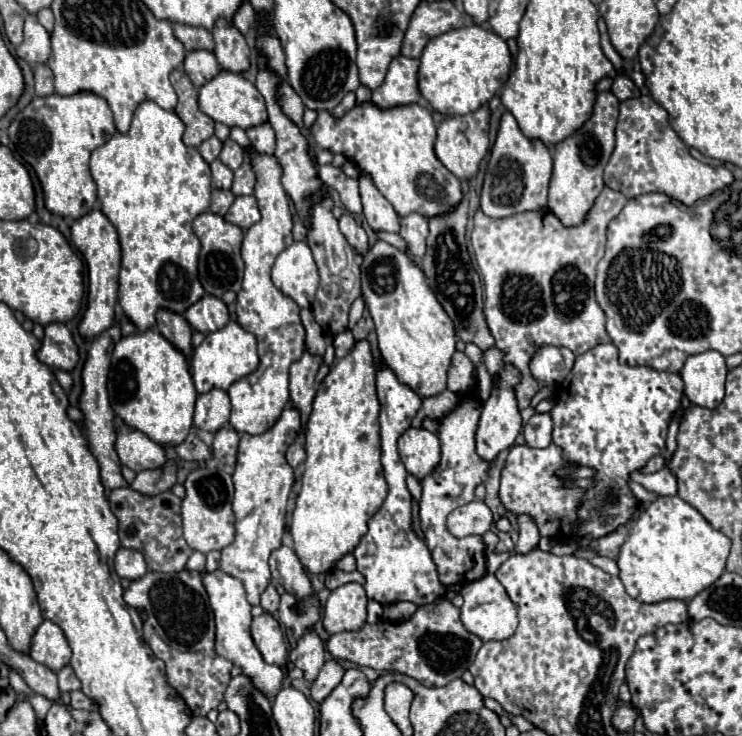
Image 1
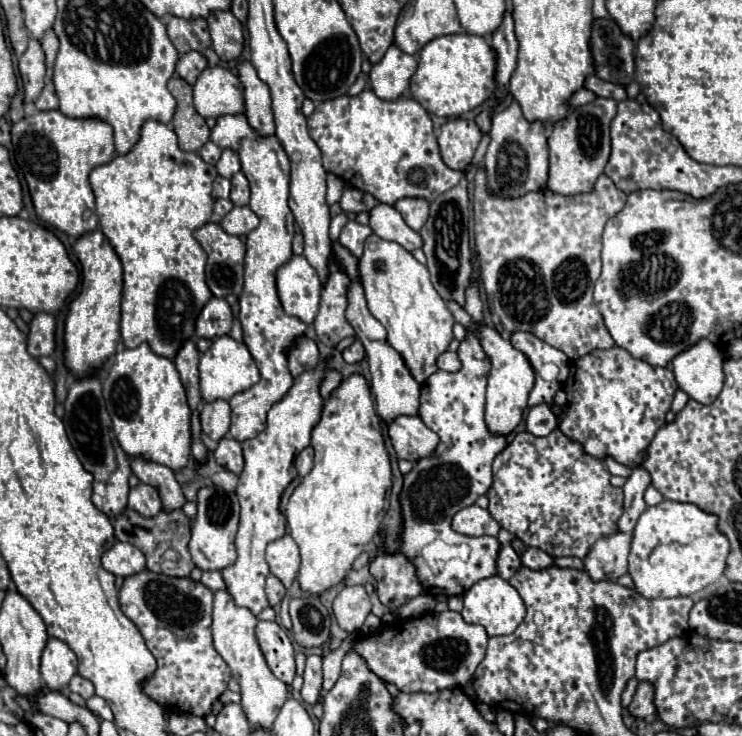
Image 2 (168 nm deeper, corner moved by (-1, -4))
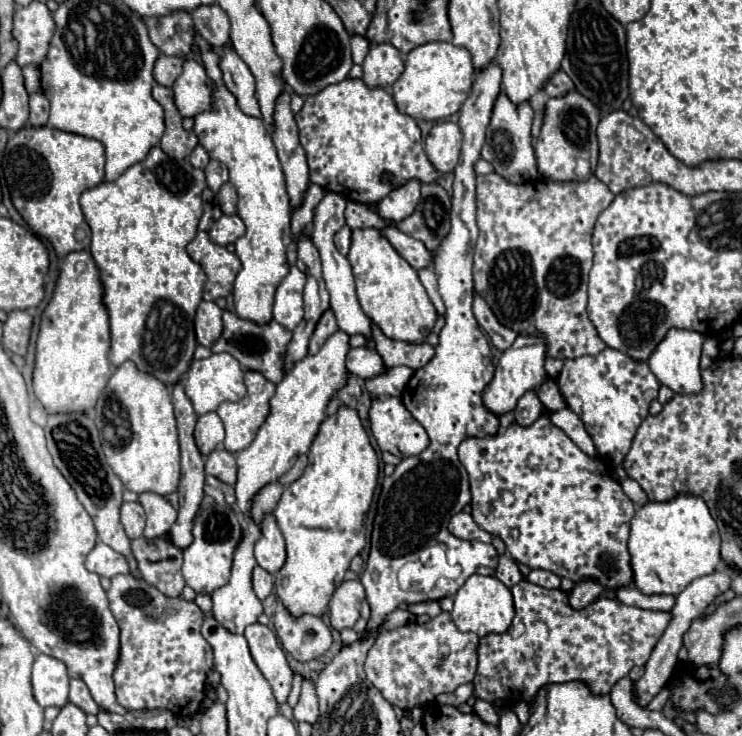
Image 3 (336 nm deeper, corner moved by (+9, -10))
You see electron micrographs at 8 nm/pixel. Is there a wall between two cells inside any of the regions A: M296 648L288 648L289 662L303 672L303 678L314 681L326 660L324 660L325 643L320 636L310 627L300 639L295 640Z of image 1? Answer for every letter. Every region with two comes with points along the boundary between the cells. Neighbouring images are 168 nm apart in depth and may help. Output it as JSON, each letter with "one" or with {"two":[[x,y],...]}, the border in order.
{"A":"one"}

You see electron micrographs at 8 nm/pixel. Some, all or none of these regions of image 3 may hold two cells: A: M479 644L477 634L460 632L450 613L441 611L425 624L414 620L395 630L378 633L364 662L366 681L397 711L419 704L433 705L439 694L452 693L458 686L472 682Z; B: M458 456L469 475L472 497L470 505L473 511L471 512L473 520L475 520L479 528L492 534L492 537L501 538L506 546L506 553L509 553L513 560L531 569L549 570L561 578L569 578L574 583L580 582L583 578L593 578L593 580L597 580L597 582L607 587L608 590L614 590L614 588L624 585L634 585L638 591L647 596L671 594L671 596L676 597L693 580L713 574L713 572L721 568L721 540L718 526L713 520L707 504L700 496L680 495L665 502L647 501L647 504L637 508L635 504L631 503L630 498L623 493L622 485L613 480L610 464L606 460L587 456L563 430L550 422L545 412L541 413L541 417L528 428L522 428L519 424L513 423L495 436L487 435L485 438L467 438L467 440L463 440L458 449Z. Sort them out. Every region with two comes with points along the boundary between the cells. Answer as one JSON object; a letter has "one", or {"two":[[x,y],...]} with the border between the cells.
{"A":"one","B":{"two":[[637,508],[630,520],[627,539],[632,584]]}}

